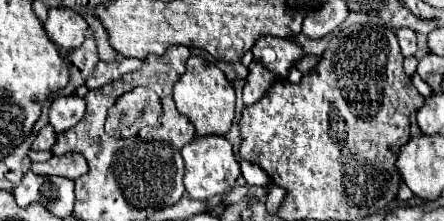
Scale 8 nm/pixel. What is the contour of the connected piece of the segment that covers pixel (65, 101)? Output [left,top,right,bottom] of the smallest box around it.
[50,95,86,133]

